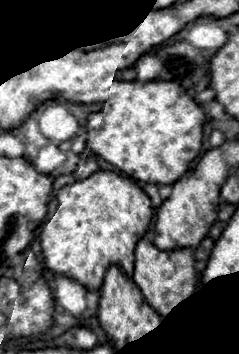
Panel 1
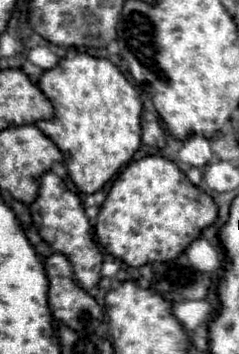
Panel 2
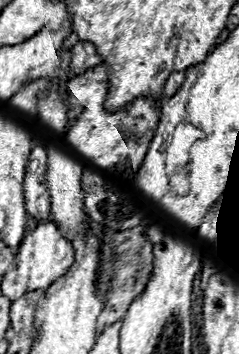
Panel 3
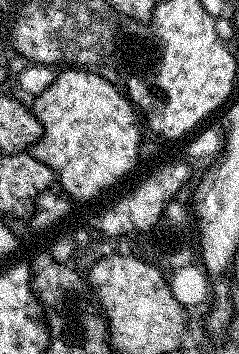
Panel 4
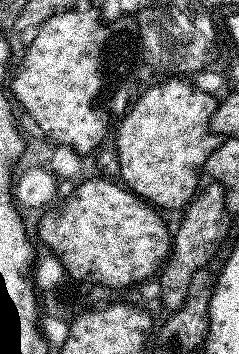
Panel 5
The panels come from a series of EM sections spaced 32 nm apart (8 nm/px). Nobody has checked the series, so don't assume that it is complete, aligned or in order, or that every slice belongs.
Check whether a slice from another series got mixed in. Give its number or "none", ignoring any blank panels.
3

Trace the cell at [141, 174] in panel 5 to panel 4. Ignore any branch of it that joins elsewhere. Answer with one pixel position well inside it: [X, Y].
[87, 135]

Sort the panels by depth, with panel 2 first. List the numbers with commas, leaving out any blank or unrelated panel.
2, 5, 1, 4

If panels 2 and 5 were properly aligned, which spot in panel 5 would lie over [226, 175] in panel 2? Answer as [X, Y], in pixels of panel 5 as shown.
[33, 187]

